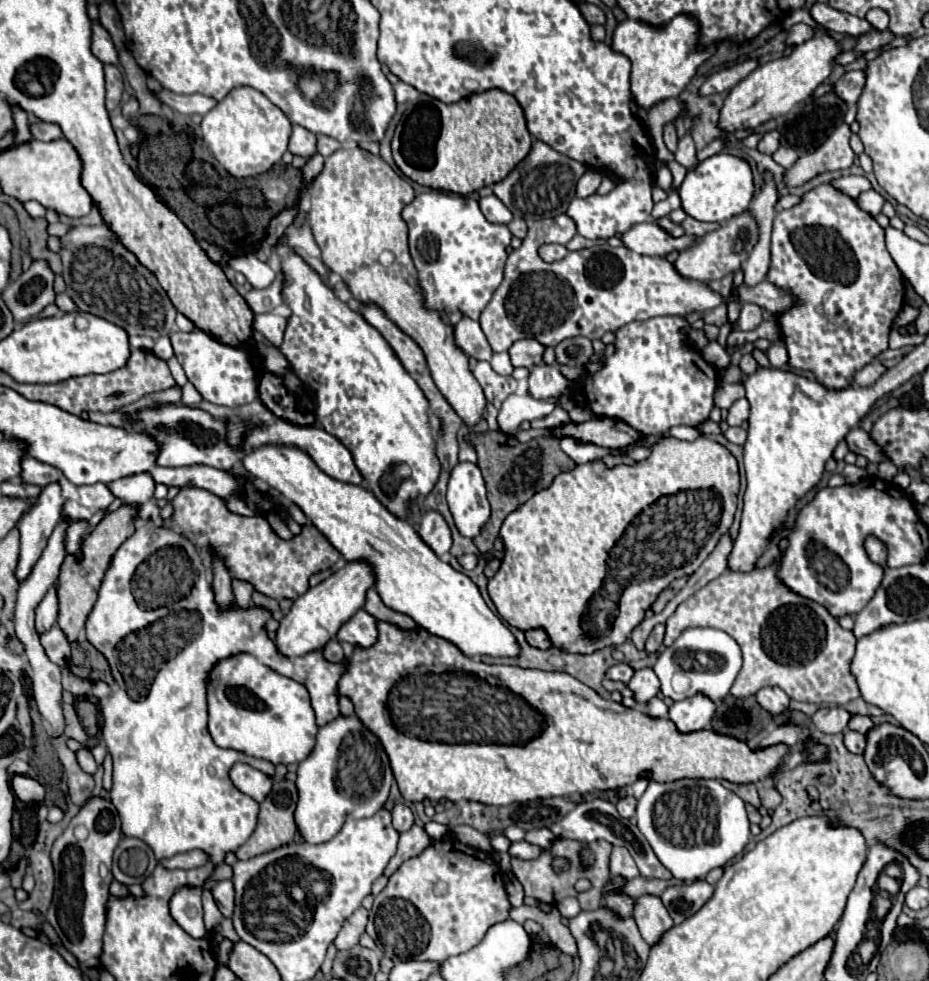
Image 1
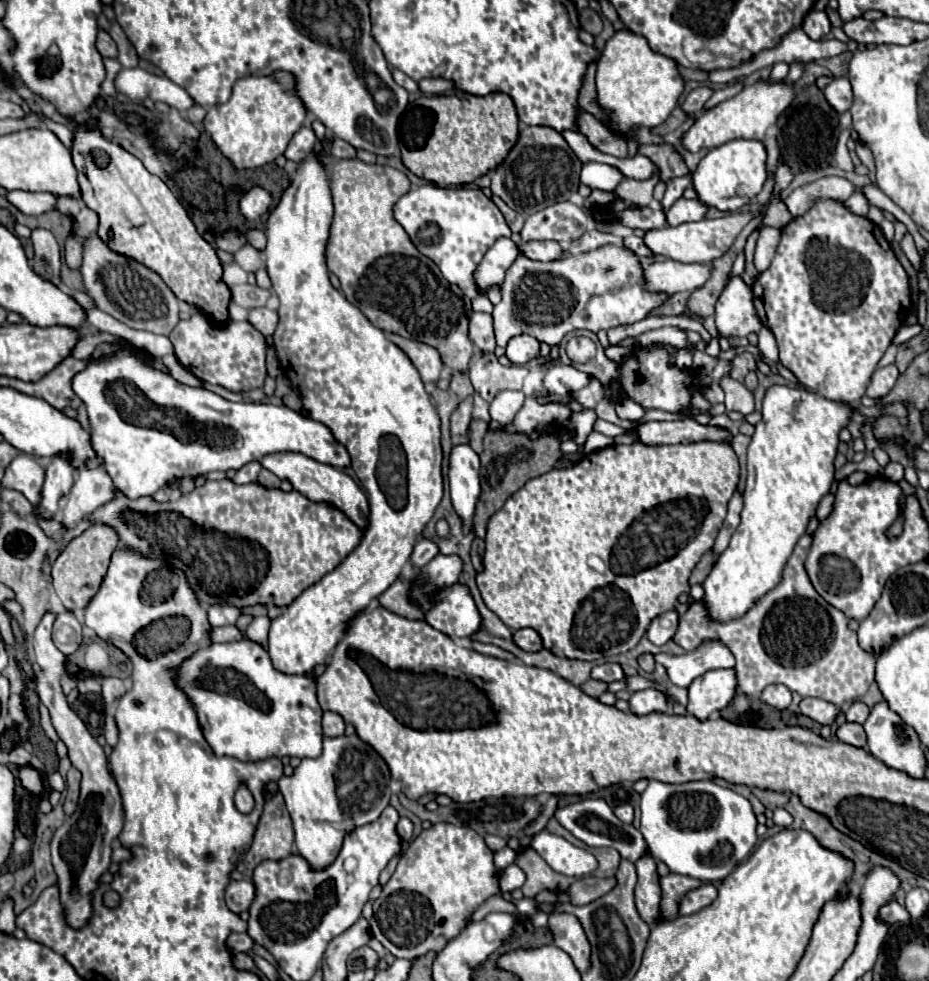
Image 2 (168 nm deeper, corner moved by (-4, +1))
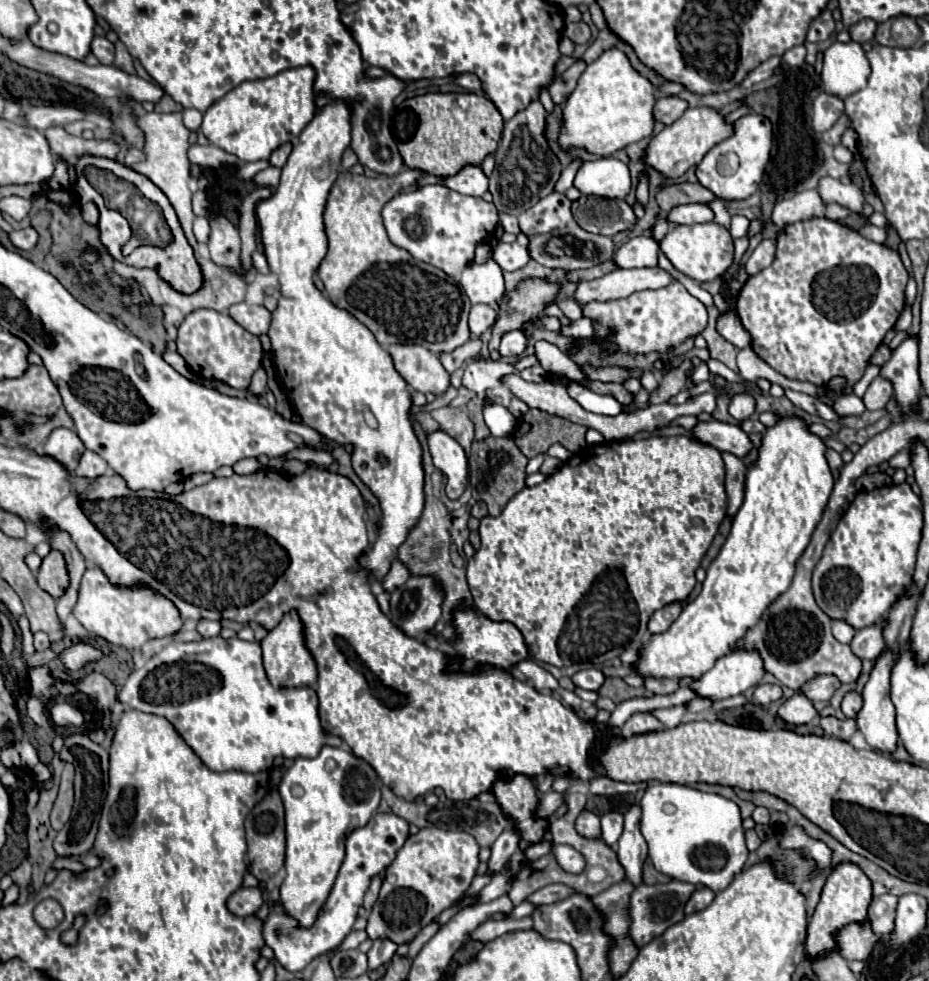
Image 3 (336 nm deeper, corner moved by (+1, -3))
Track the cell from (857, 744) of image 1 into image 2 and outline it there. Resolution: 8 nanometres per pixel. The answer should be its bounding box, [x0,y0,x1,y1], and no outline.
[837,723,867,749]

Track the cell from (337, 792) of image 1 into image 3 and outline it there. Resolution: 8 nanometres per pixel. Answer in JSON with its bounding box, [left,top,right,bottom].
[278,745,382,929]

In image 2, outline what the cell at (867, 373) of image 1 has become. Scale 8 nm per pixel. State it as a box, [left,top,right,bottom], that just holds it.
[867,365,899,397]

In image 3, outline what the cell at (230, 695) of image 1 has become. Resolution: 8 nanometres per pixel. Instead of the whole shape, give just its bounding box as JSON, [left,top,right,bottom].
[116,637,342,773]

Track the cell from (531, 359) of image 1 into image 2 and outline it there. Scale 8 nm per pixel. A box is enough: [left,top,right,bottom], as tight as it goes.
[507,335,539,365]

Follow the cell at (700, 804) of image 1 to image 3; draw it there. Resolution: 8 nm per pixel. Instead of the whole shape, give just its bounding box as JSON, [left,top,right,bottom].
[640,783,748,893]

